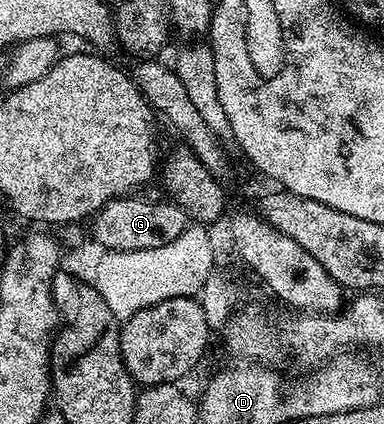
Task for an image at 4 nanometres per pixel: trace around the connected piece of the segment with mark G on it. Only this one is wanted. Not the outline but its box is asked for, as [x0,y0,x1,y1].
[90,193,190,251]

